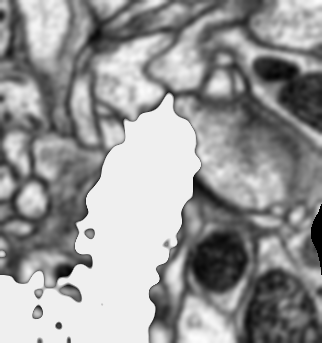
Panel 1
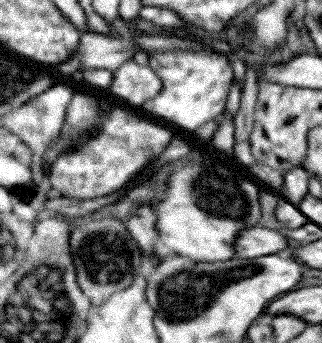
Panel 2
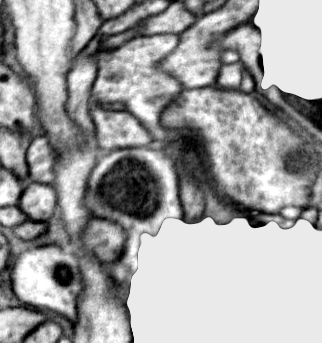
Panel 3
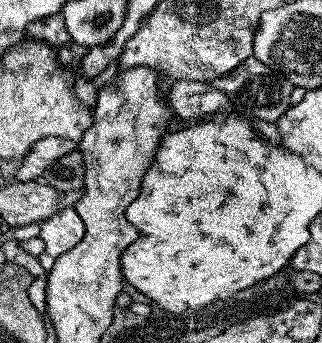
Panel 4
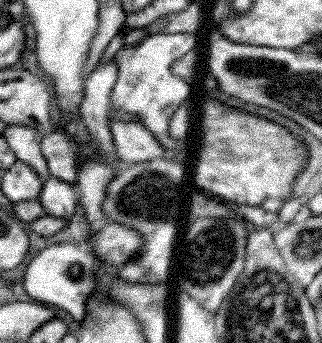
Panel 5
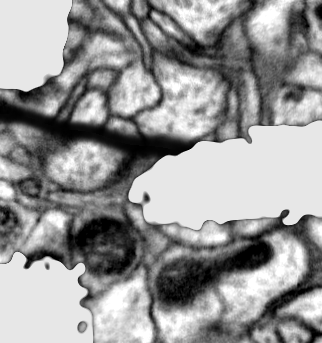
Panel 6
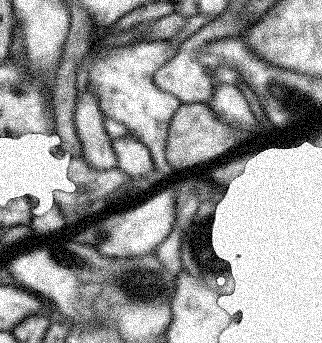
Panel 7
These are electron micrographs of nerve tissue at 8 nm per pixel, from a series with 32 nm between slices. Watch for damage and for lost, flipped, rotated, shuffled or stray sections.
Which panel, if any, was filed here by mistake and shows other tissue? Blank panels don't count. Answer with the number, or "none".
4

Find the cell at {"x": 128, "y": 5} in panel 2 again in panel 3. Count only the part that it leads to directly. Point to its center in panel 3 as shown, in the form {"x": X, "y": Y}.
{"x": 196, "y": 5}

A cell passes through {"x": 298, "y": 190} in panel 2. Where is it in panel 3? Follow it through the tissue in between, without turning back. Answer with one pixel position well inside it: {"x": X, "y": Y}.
{"x": 11, "y": 147}

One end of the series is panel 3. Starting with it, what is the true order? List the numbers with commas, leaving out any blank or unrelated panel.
3, 5, 1, 7, 6, 2

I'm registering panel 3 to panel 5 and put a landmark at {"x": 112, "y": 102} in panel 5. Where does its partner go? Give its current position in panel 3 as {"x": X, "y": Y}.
{"x": 94, "y": 96}

